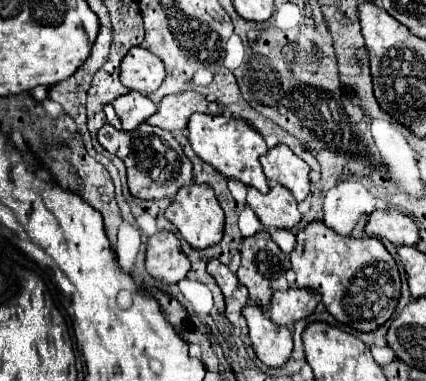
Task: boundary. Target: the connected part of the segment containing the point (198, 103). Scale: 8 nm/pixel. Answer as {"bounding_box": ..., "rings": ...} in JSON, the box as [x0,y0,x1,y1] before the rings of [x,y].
{"bounding_box":[146,90,222,132],"rings":[[[190,90],[190,92],[180,92],[180,94],[172,94],[172,96],[162,98],[162,102],[158,104],[158,112],[154,116],[150,116],[146,122],[150,126],[158,126],[162,130],[176,132],[176,130],[186,128],[190,116],[194,112],[222,114],[222,110],[216,102],[208,102],[206,96]]]}

